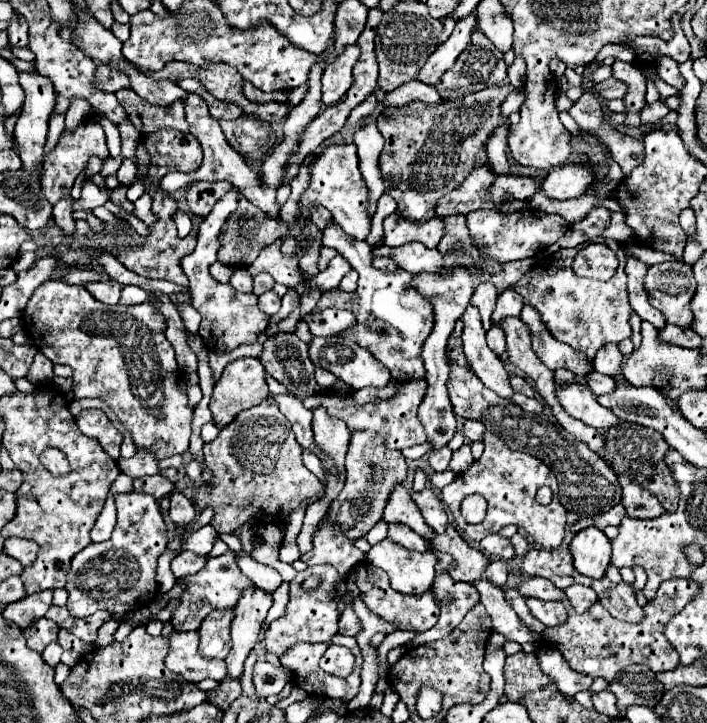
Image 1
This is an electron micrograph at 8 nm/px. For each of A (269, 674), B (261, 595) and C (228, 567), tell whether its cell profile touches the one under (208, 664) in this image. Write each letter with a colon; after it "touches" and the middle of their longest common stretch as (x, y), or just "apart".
A: apart
B: touches (226, 667)
C: touches (186, 631)

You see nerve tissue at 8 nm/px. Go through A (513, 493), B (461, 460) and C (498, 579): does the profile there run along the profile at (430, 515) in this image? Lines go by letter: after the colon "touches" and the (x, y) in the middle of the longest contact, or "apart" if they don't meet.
A: touches (444, 504)
B: apart
C: apart

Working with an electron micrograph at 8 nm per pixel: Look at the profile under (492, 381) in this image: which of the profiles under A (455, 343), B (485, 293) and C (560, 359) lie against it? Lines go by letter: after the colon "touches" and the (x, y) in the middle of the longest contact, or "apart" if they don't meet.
A: touches (462, 344)
B: touches (479, 315)
C: apart

